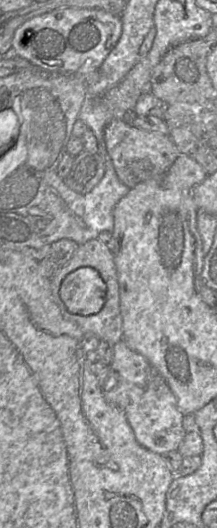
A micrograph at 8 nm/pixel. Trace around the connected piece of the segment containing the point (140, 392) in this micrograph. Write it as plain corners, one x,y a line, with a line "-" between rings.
121,339
114,344
112,362
97,376
105,399
124,412
135,438
141,446
160,455
179,448
185,435
182,424
184,415
178,409
176,397
165,379
142,354
132,350

